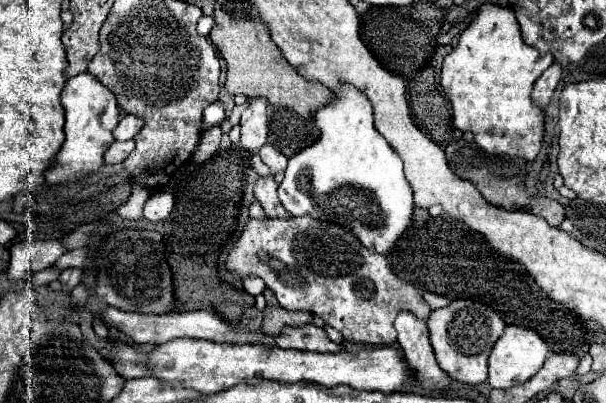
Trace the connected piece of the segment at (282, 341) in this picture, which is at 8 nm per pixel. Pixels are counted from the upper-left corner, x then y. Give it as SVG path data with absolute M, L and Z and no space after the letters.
M313 324L285 330L285 334L279 334L275 338L275 344L287 350L311 350L311 352L341 352L343 350L341 344L331 342L327 338L323 328L317 328Z

